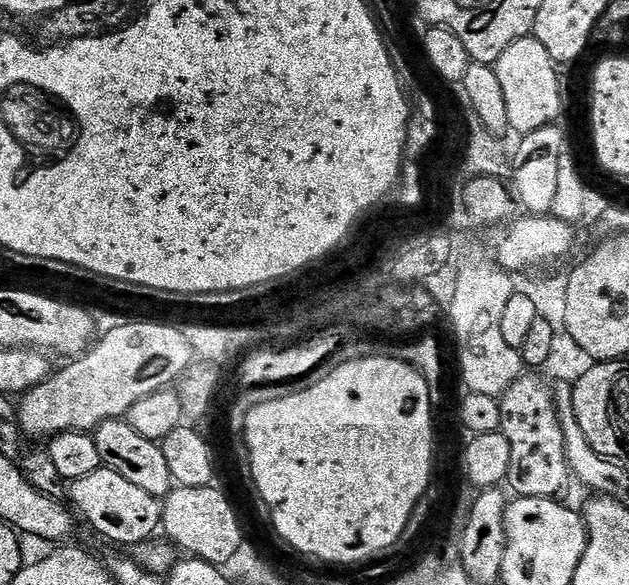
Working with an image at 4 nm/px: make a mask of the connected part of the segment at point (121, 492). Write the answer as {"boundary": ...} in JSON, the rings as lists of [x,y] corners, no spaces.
{"boundary":[[[101,465],[90,477],[71,480],[72,503],[71,506],[80,510],[80,515],[101,535],[112,543],[132,543],[139,545],[149,542],[152,535],[161,530],[160,509],[161,500],[156,499],[150,493],[138,489],[126,481],[126,477],[114,473],[111,469]]]}

